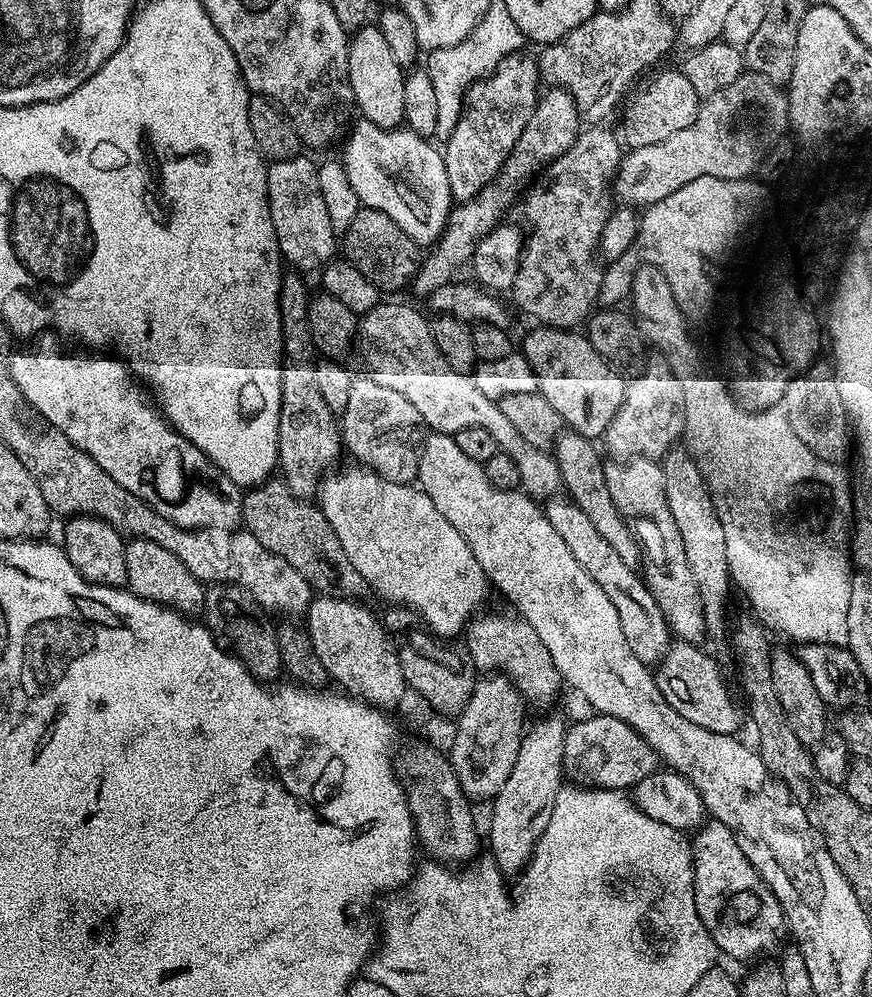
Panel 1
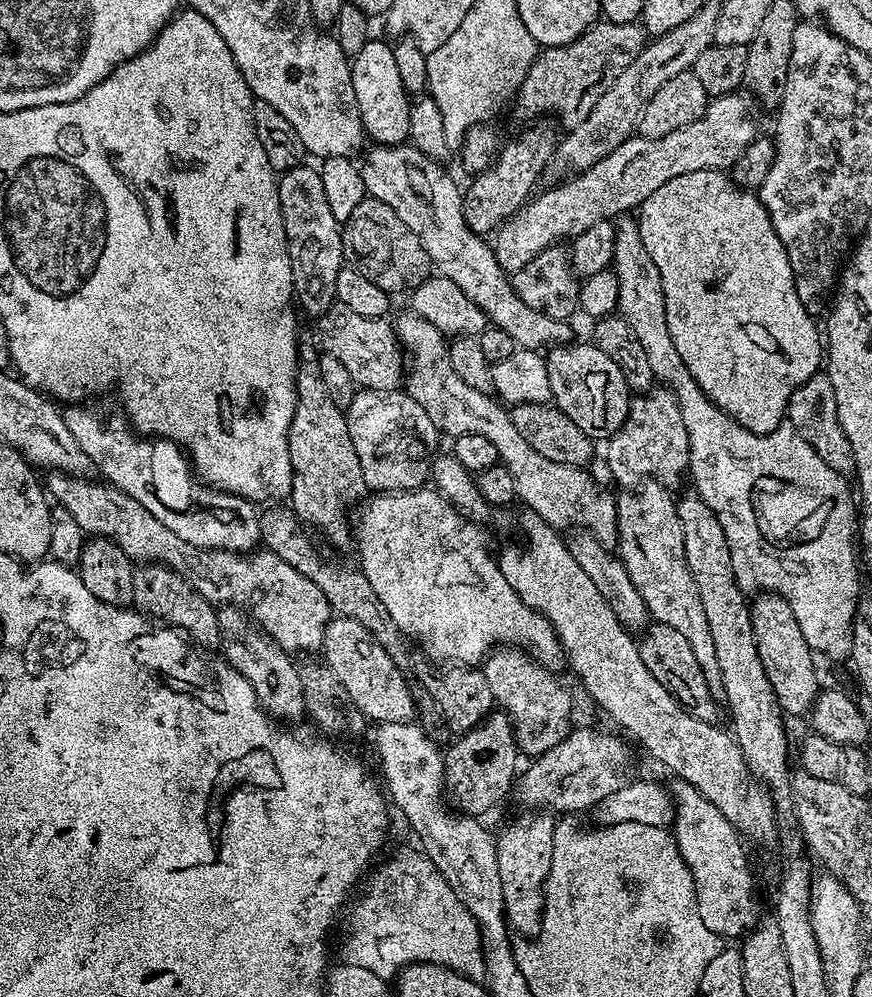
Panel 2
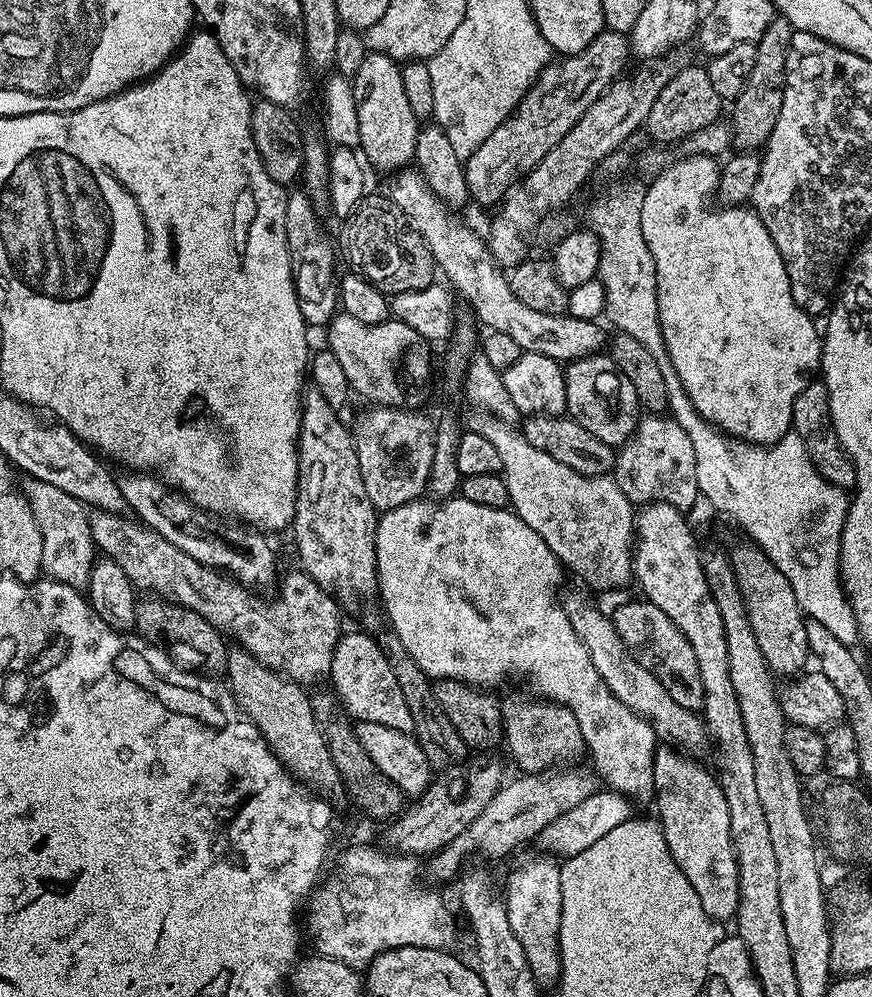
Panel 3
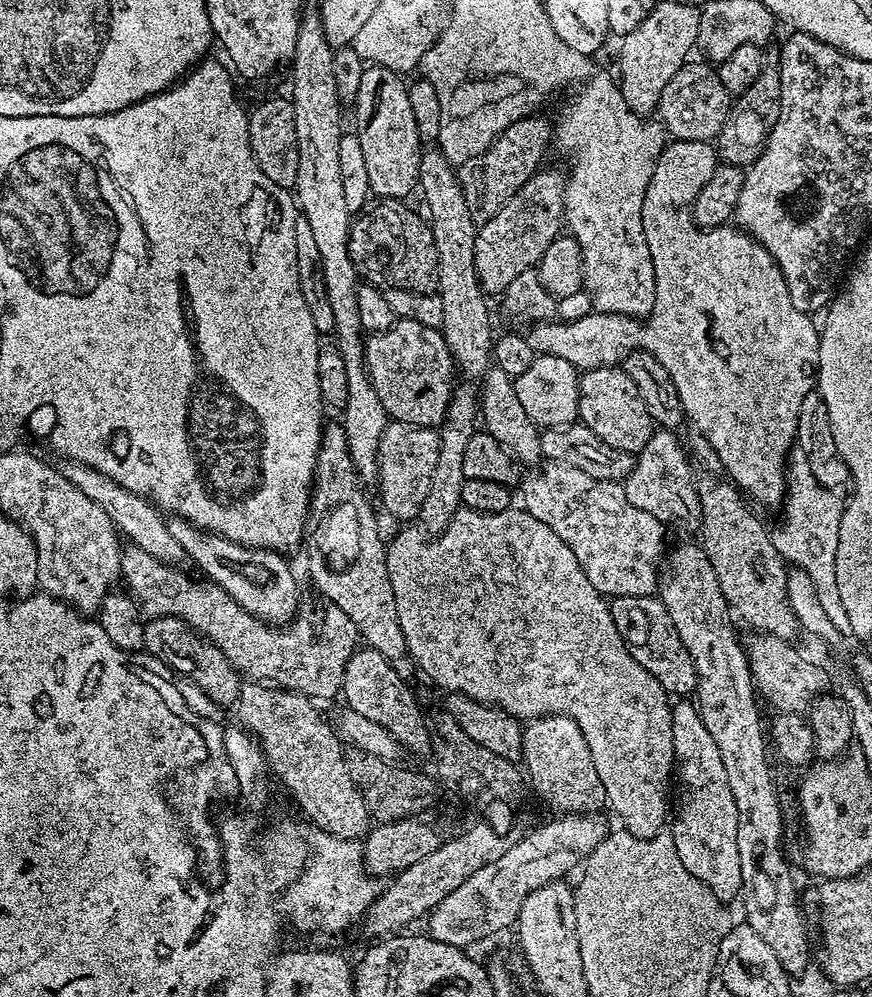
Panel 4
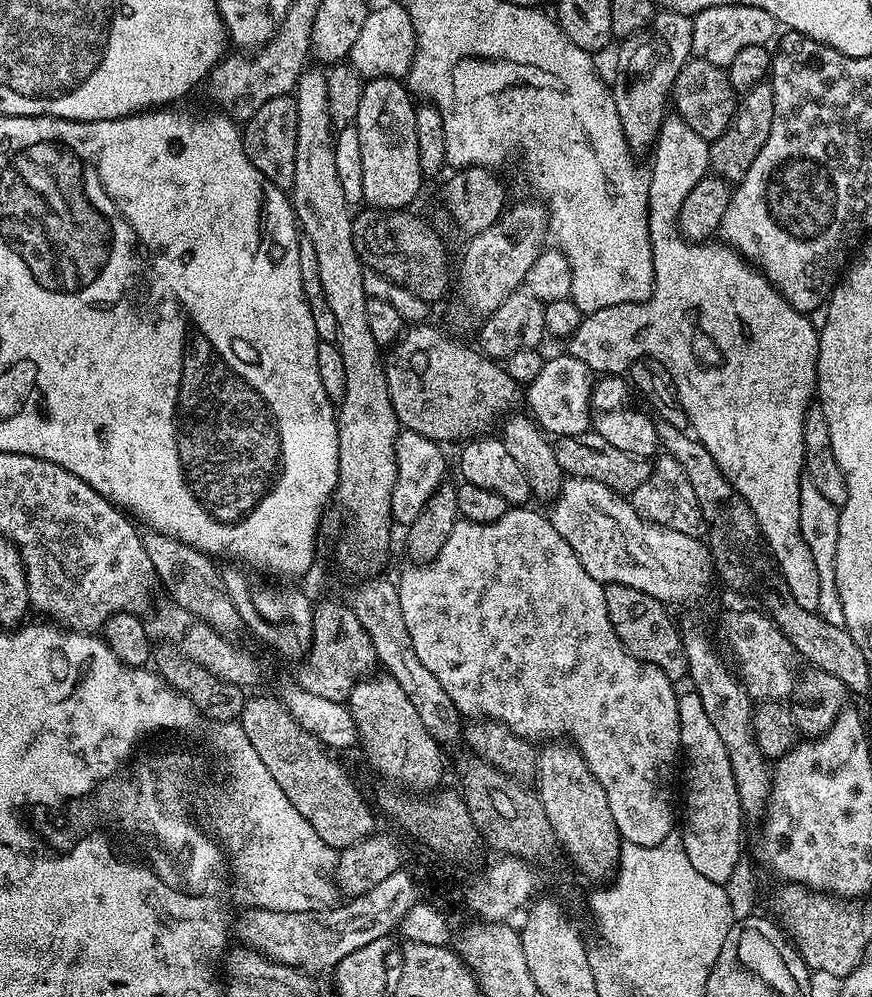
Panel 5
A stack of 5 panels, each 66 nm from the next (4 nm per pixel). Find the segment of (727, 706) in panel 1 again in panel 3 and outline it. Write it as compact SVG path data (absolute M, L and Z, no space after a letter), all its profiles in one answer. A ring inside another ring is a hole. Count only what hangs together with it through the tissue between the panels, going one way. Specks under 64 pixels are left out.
M643 598L618 605L616 613L611 613L610 619L625 649L630 650L632 659L654 678L658 678L658 682L662 682L666 694L670 694L678 706L699 713L704 706L702 674L698 674L698 658L694 658L694 650L678 626L674 626L674 622L670 622L670 618L666 618L658 606Z

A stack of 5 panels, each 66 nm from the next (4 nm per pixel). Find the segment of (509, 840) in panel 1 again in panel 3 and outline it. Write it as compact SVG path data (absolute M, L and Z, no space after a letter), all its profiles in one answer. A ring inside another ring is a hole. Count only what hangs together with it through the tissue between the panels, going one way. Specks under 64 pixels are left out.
M539 854L533 860L524 860L508 876L508 893L502 899L514 938L522 942L528 965L537 981L560 979L560 915L562 890L560 889L560 864L551 855Z

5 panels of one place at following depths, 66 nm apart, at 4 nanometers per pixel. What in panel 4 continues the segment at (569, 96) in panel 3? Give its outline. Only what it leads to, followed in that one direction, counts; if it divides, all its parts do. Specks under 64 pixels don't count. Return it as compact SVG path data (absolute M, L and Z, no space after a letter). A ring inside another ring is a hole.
M540 115L524 116L514 122L506 130L502 130L502 134L498 134L496 141L486 151L466 158L466 162L456 168L456 177L460 180L465 198L470 201L473 217L487 218L498 214L505 202L514 198L514 194L518 194L518 190L526 186L534 173L541 171L548 143L553 143L554 140L554 124Z

